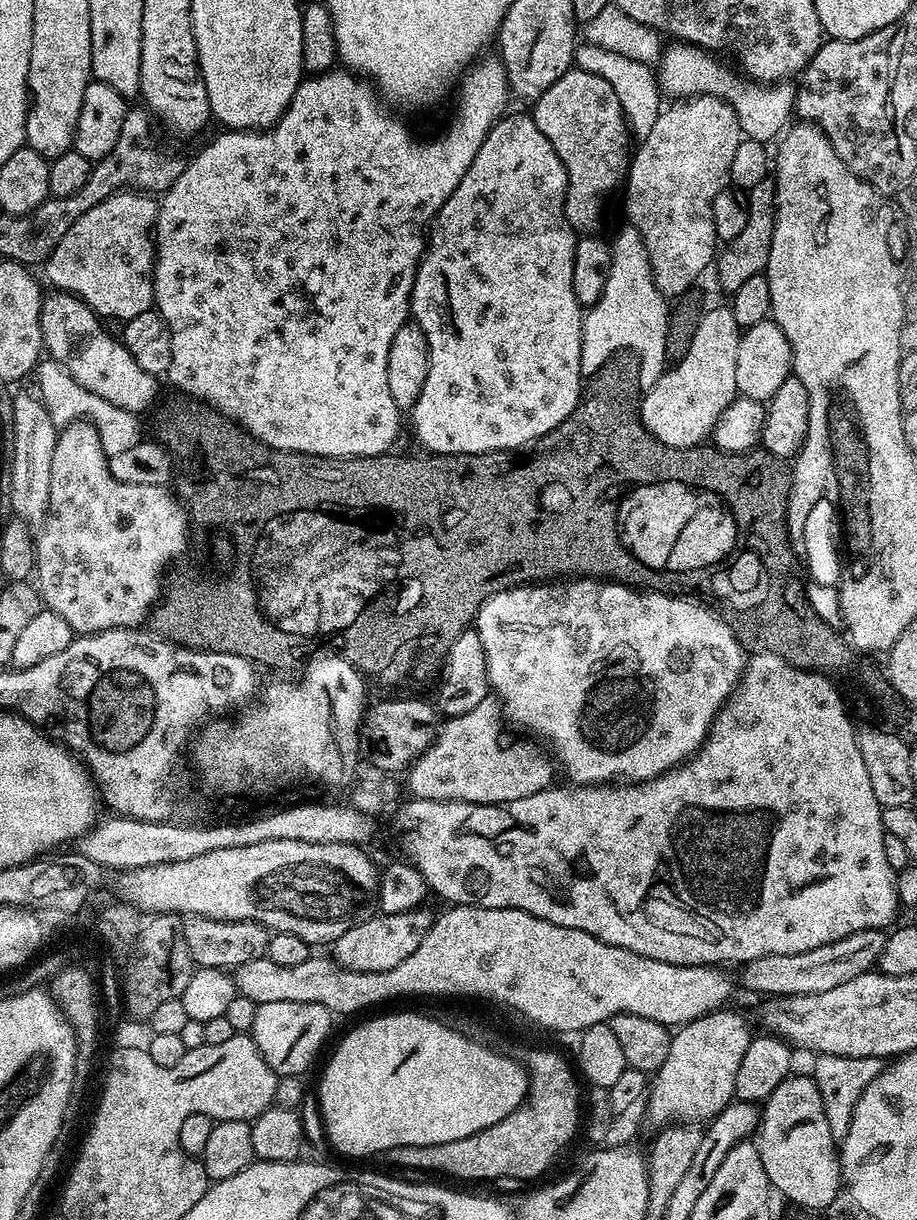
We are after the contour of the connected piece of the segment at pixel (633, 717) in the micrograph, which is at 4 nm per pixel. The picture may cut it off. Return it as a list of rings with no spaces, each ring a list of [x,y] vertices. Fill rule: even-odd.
[[[573,579],[571,582],[548,582],[543,586],[521,586],[509,592],[499,592],[490,597],[476,615],[474,629],[480,636],[488,668],[488,683],[491,691],[502,701],[502,708],[520,724],[541,732],[552,739],[564,768],[573,785],[600,786],[611,776],[620,778],[651,778],[669,772],[676,765],[685,763],[704,743],[708,729],[732,689],[740,682],[746,663],[745,649],[736,640],[736,635],[711,607],[692,598],[681,598],[663,592],[649,592],[598,580]]]

